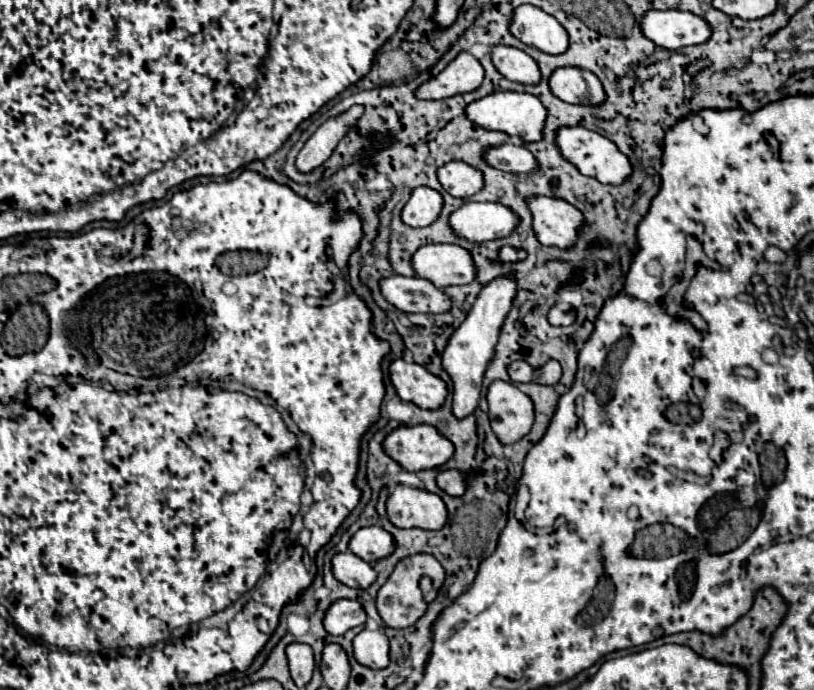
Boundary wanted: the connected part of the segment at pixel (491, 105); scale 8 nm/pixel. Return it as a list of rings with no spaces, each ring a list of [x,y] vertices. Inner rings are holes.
[[[492,93],[492,95],[468,105],[466,113],[468,113],[470,121],[480,123],[484,129],[494,129],[494,131],[504,131],[508,135],[516,135],[524,143],[542,141],[542,125],[548,115],[548,111],[540,103],[540,99],[534,95],[528,95],[528,93]]]

